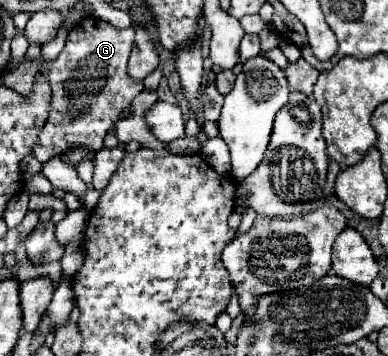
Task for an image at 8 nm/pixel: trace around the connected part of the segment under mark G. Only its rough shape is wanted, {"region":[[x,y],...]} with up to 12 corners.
{"region":[[89,16],[47,64],[49,120],[33,156],[101,150],[145,88],[133,28]]}

